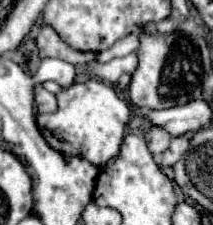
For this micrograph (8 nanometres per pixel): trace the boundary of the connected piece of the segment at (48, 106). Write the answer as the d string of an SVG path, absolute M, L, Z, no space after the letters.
M37 85L35 87L35 107L39 113L53 113L53 111L57 111L57 99L53 93L49 93L41 85Z

